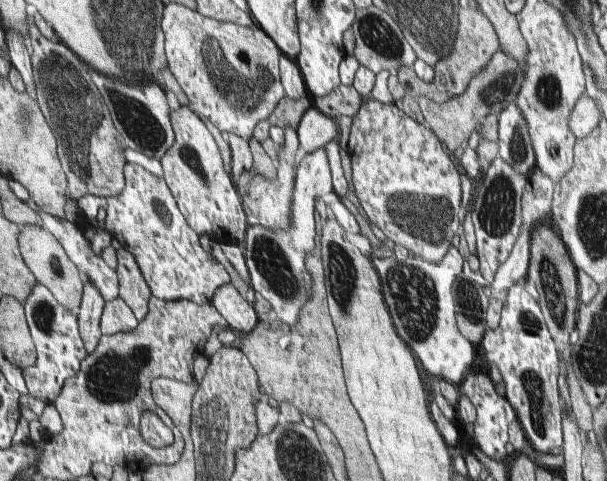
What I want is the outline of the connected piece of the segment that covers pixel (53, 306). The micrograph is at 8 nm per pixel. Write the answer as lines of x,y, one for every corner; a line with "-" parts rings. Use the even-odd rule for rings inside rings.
40,283
32,285
30,295
22,303
38,359
36,366
24,367
22,375
28,392
50,405
58,397
64,382
78,373
81,363
87,355
86,345
80,337
80,329
78,329
78,315
76,310
68,309
60,304
52,291

